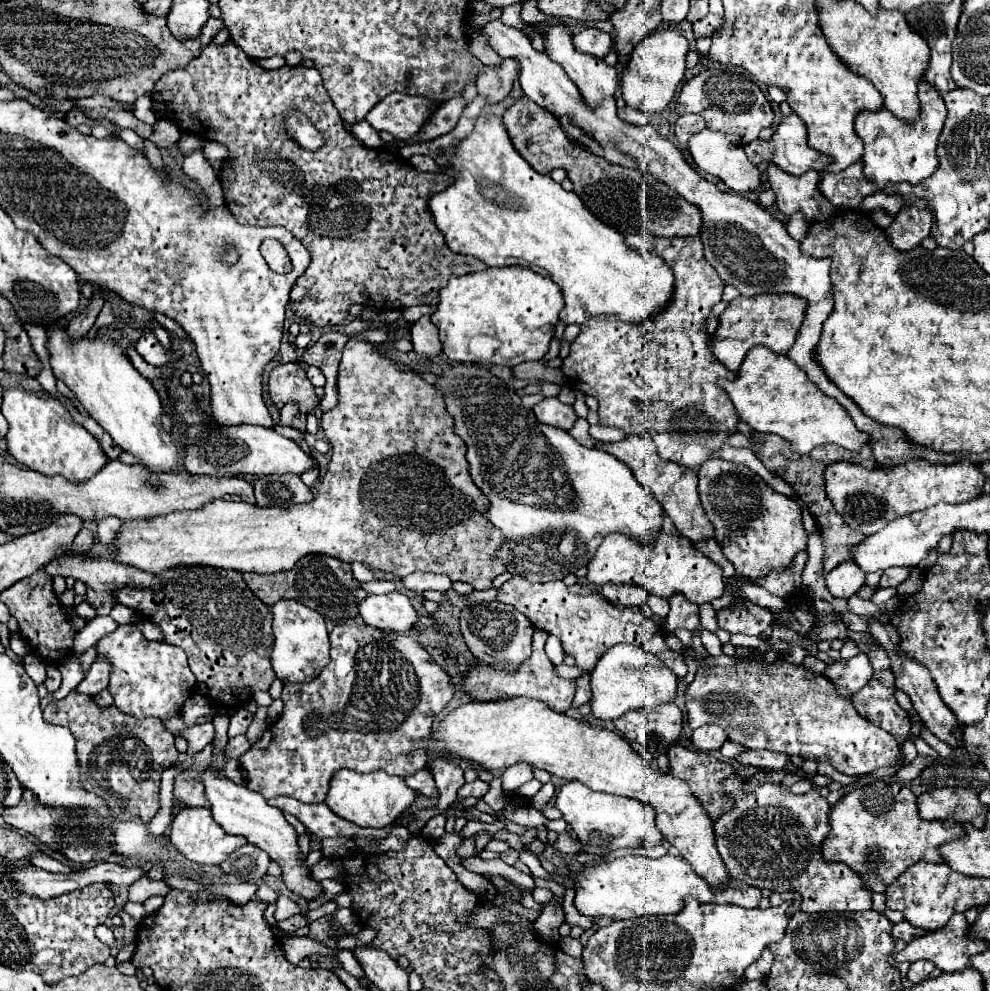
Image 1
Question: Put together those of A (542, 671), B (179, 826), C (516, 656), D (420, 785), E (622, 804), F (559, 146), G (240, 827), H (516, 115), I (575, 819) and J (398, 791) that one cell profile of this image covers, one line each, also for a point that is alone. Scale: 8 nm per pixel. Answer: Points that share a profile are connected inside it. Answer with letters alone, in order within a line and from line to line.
A
B
C
D
E I
F H
G
J

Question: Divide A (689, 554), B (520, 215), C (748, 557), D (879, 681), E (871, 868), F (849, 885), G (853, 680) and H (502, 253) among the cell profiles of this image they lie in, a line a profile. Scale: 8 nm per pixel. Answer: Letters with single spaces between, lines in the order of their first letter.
A
B H
C
D
E
F
G

